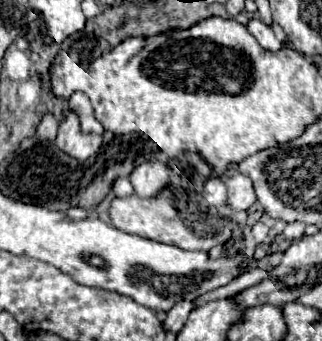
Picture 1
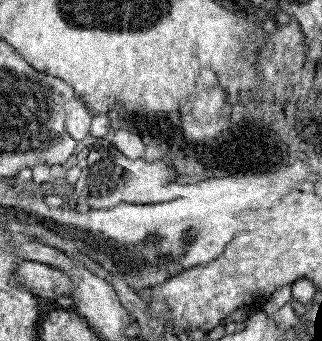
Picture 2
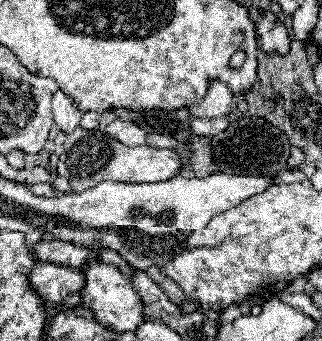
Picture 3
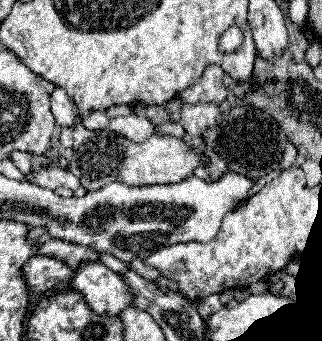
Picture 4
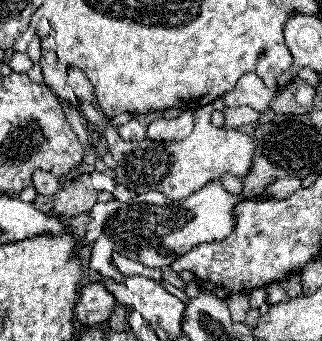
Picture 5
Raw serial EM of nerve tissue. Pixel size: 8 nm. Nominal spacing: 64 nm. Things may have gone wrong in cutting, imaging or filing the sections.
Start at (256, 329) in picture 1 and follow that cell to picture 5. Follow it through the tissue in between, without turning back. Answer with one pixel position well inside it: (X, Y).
(95, 307)

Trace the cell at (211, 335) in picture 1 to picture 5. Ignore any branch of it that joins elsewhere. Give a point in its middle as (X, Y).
(149, 299)

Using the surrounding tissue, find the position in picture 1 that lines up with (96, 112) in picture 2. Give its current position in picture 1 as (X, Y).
(219, 180)

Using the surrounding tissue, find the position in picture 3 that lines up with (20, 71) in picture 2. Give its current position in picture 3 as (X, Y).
(12, 71)

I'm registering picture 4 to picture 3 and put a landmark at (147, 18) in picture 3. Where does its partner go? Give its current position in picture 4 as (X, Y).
(134, 3)

